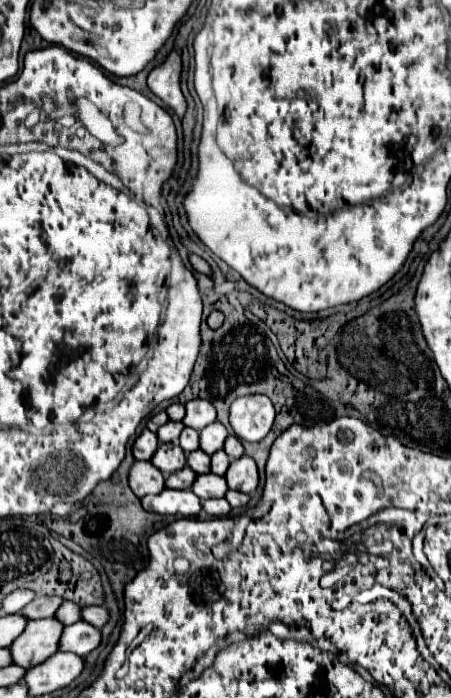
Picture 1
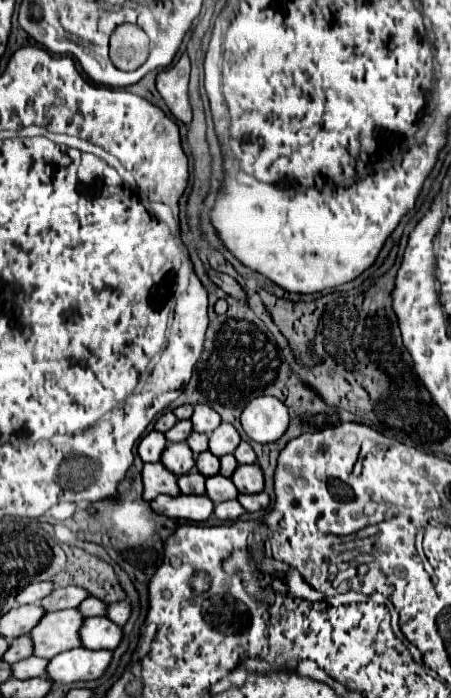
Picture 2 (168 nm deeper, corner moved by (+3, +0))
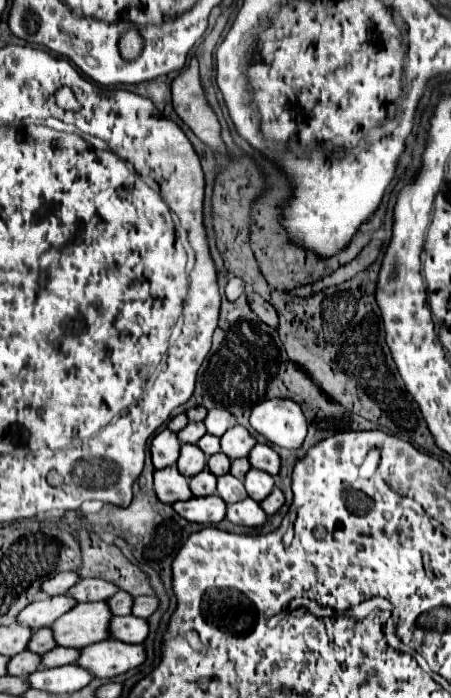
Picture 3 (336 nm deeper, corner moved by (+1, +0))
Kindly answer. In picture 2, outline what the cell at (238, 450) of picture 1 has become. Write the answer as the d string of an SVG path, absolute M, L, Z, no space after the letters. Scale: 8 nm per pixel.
M240 442L238 448L234 450L234 458L238 460L238 464L254 464L256 462L256 454L250 448L248 442Z

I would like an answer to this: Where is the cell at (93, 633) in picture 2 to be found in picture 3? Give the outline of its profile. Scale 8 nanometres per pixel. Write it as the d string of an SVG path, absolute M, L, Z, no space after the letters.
M116 616L112 624L112 638L126 640L128 644L144 642L148 632L150 632L148 620L138 616Z

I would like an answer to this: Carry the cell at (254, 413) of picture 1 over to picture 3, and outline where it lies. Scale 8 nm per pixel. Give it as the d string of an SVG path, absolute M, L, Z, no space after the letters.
M272 398L260 402L252 410L250 424L272 444L294 450L302 446L308 432L308 422L302 408L288 398Z

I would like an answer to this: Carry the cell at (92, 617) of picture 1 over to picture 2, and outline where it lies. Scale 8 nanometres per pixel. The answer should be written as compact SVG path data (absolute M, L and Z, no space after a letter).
M126 600L108 604L108 608L106 608L106 618L112 620L114 624L118 624L118 626L124 626L128 616L130 616L130 604Z

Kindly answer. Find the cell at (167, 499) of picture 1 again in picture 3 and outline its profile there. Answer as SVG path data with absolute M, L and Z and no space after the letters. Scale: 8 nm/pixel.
M212 494L206 498L192 498L186 502L176 502L172 508L186 520L198 524L218 524L226 516L226 504L220 496Z

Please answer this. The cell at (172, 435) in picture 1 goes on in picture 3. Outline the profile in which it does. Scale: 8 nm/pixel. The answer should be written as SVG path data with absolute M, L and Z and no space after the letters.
M190 422L182 432L178 432L178 438L182 444L196 444L202 436L206 434L206 426L204 422Z

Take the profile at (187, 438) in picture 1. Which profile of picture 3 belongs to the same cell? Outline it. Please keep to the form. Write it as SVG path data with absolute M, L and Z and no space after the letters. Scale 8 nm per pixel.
M206 434L198 446L202 448L202 452L206 452L206 456L212 456L212 454L218 454L220 452L220 438L212 436L212 434Z

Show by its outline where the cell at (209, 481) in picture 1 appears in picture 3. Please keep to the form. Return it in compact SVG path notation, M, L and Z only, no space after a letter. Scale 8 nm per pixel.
M226 474L222 478L218 478L218 496L226 502L226 504L234 504L240 502L244 498L248 498L244 482L234 478L232 474Z

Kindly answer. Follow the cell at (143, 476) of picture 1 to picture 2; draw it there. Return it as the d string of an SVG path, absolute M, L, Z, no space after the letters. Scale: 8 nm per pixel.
M160 462L144 464L142 482L144 482L142 498L146 502L154 500L158 494L168 494L168 496L178 496L180 494L180 490L176 488L176 476L172 472L168 472Z

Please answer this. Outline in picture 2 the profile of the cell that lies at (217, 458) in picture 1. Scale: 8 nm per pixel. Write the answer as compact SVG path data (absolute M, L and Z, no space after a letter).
M224 454L222 458L220 458L220 474L222 476L226 476L226 478L230 478L232 476L232 472L234 472L234 468L236 468L236 458L232 456L232 454Z

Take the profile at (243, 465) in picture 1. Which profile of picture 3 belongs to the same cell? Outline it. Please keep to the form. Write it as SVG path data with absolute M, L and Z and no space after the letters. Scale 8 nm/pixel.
M250 470L244 478L244 484L246 484L246 490L248 490L248 496L262 502L266 496L270 496L272 488L274 488L274 478L268 474L268 472L262 472L262 470Z

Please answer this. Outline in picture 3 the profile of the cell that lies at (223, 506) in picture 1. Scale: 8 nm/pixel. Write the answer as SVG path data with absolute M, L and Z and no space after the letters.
M246 498L246 500L242 500L242 502L230 504L226 518L228 518L232 524L248 526L248 528L264 526L264 524L268 522L268 514L266 514L266 512L262 510L262 506L260 506L256 500L252 500L252 498Z

